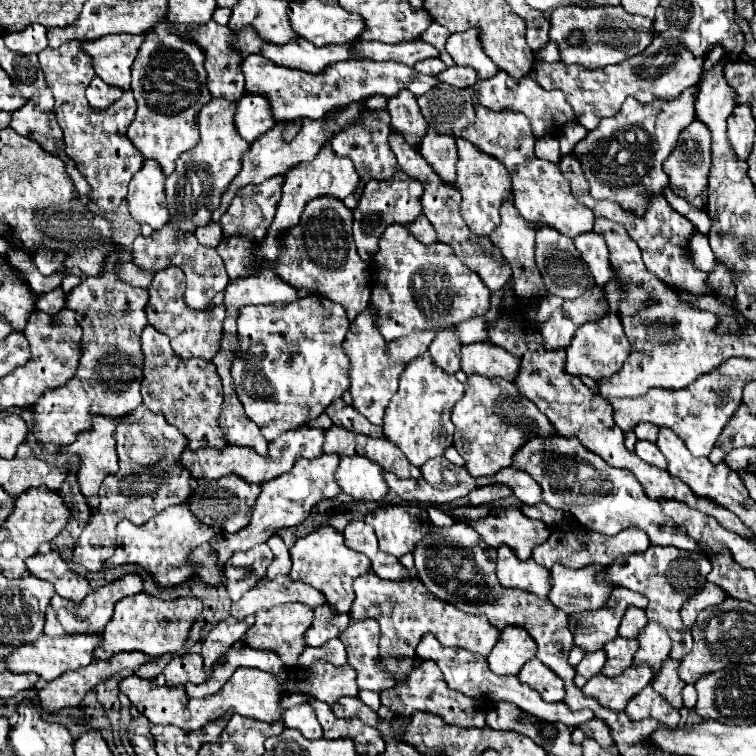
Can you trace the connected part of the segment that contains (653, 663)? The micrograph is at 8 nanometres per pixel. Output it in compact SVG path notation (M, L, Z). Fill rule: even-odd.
M649 622L643 628L643 632L639 632L637 640L639 640L639 650L635 654L633 664L649 664L657 672L671 650L671 638L667 630L661 624Z

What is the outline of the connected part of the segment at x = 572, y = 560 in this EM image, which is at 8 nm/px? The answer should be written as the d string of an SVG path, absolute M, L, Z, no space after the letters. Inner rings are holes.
M579 528L569 534L559 534L557 530L551 534L551 538L533 552L533 560L545 568L551 568L553 564L563 564L567 568L585 568L587 564L613 564L619 556L631 554L631 552L645 552L649 548L649 540L645 532L639 532L635 528L621 530L617 536L603 536L599 532L591 532L587 528Z

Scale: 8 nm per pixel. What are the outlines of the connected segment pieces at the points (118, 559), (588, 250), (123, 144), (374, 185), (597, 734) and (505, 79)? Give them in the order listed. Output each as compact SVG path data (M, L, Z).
M187 504L169 506L167 510L163 510L161 514L157 514L155 518L151 518L147 524L141 524L141 526L135 526L129 520L123 520L117 526L115 554L113 558L107 560L105 568L121 566L121 564L137 564L145 568L159 586L163 588L179 586L187 582L195 572L195 566L187 562L189 552L201 542L209 542L211 538L215 538L215 530L199 524L199 520L189 512Z
M585 232L585 234L577 236L573 242L575 242L575 248L581 252L583 260L587 262L595 284L599 288L603 288L607 284L607 280L611 280L609 250L607 250L603 236L599 236L595 232Z
M73 40L61 48L47 48L39 54L45 82L55 96L55 116L63 130L65 154L79 164L79 170L91 186L91 202L103 210L113 212L127 196L127 184L143 166L143 158L127 138L131 118L135 118L135 98L125 100L121 110L95 110L87 104L85 88L95 78L91 58L79 48L81 42Z
M397 170L387 180L367 182L359 198L359 204L353 210L353 216L355 216L353 238L357 244L359 256L367 266L371 264L371 256L377 252L377 240L381 236L381 228L387 228L389 224L403 224L403 226L411 224L411 220L415 220L421 214L421 204L419 204L421 196L423 196L423 186L419 184L419 180L411 180L411 176L407 176L401 170Z
M593 718L587 724L583 724L583 726L579 726L579 728L573 730L573 744L581 744L585 740L585 736L595 738L603 748L609 748L609 746L615 744L613 738L611 738L609 728L601 720L597 720L597 718Z
M499 70L493 78L487 80L479 80L473 90L479 92L479 100L485 108L491 110L515 110L515 112L523 112L529 122L531 122L531 130L535 134L535 138L541 138L545 134L553 134L557 128L561 128L563 124L569 122L569 112L571 112L571 120L573 120L573 108L567 104L565 94L561 90L543 90L531 76L525 76L523 80L511 80L511 76L507 76L507 72Z

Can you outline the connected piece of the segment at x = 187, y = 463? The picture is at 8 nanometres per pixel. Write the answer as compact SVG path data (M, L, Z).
M297 428L291 430L287 434L283 434L281 438L275 440L275 444L269 444L269 456L259 456L255 454L251 448L241 448L241 446L231 446L227 444L225 448L217 450L217 448L201 448L191 452L189 448L185 448L185 452L181 454L181 464L183 468L187 468L191 472L191 476L195 480L207 476L207 478L221 478L227 474L239 474L243 476L247 482L257 482L261 484L263 480L271 480L275 476L281 476L283 472L289 472L289 468L293 466L297 456L305 456L305 458L315 458L319 454L323 454L323 432L321 428Z

